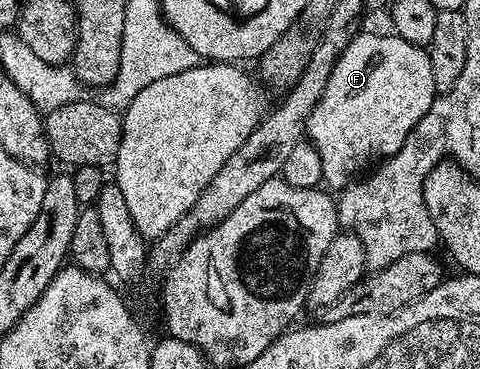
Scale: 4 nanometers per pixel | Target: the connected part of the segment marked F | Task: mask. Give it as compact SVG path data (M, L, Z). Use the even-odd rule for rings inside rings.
M360 32L353 40L349 40L349 44L333 64L329 82L325 84L307 121L306 137L317 148L317 156L321 156L323 182L335 192L343 190L360 173L358 170L366 162L375 164L380 159L396 154L401 144L405 144L405 136L413 132L417 120L421 120L421 116L429 112L429 104L433 104L437 93L433 84L433 64L427 50L409 44L409 40L401 40L394 32L386 33Z

